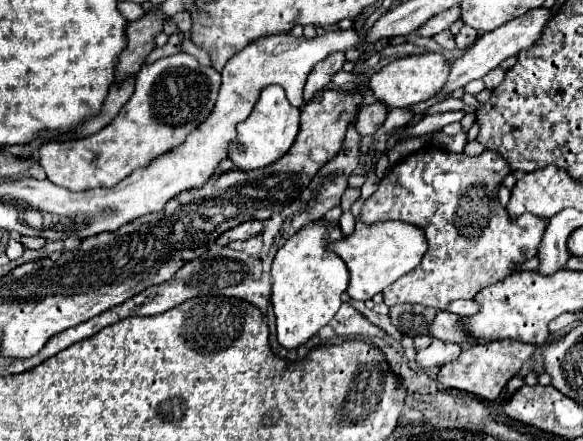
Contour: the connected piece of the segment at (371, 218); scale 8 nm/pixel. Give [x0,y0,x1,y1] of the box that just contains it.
[357,144,546,310]

